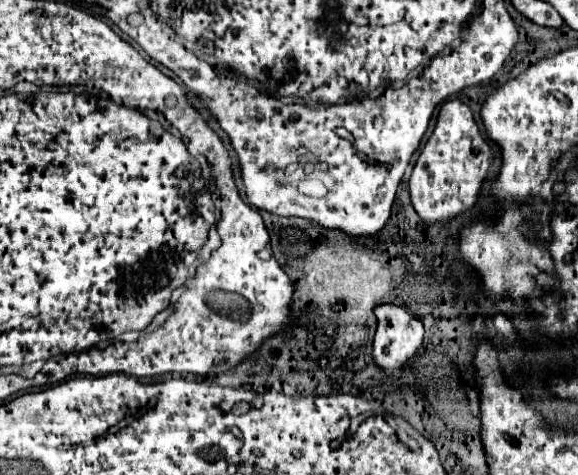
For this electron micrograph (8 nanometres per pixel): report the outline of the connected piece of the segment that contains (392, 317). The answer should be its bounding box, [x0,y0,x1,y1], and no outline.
[373,305,423,373]

